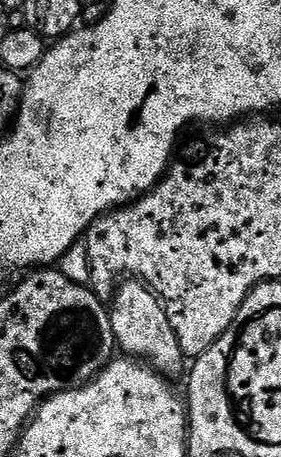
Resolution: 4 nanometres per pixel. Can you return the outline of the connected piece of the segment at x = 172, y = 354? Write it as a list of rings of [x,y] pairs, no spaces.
[[[124,280],[120,287],[116,290],[116,295],[112,298],[112,306],[107,307],[108,319],[110,320],[110,328],[112,329],[112,337],[115,345],[121,346],[121,351],[125,353],[143,358],[157,369],[169,372],[168,370],[176,370],[180,366],[180,361],[186,358],[185,351],[181,350],[178,344],[178,336],[174,336],[174,328],[170,328],[170,320],[166,320],[166,312],[159,298],[144,285],[140,280]]]

